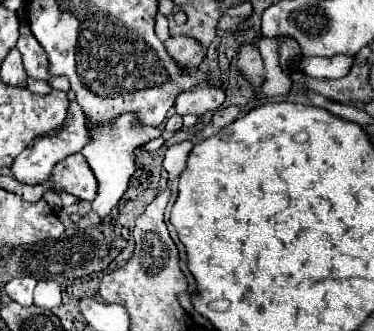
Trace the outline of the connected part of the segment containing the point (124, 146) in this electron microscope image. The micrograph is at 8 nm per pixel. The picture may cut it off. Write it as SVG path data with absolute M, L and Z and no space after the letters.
M121 115L121 119L117 119L117 127L111 127L111 129L91 125L91 143L81 153L85 155L85 159L89 159L89 167L93 167L93 173L97 175L97 181L99 181L99 191L97 191L97 199L93 201L93 211L105 217L119 203L135 171L133 151L159 135L161 131L157 127L135 127L133 115Z

